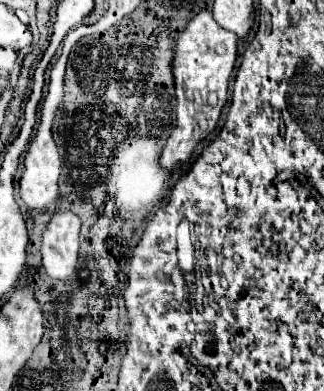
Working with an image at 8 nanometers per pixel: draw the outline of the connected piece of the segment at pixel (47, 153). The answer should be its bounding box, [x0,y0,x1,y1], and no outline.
[19,143,61,209]

